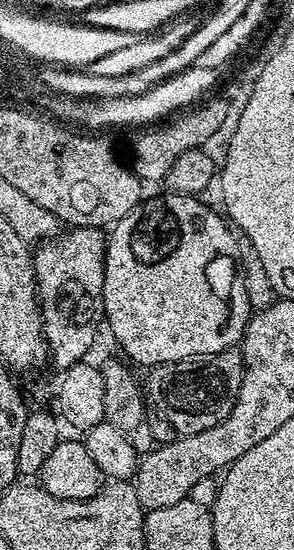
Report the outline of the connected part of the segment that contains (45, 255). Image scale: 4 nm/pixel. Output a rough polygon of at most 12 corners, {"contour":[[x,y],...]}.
{"contour":[[98,226],[36,245],[49,362],[88,357],[104,325]]}

